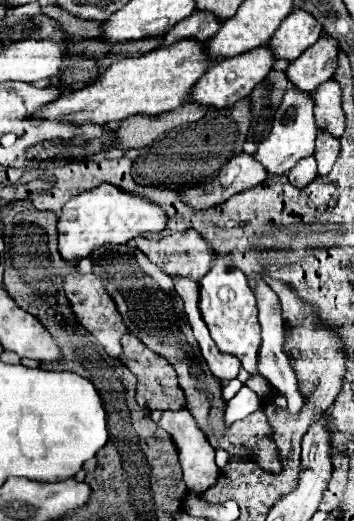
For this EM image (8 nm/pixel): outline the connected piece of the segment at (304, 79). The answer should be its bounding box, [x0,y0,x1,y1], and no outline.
[286,36,338,92]

